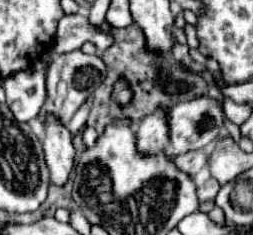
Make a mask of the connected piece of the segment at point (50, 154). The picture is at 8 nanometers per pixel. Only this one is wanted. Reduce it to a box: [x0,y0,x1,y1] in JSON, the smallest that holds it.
[42,116,74,186]

